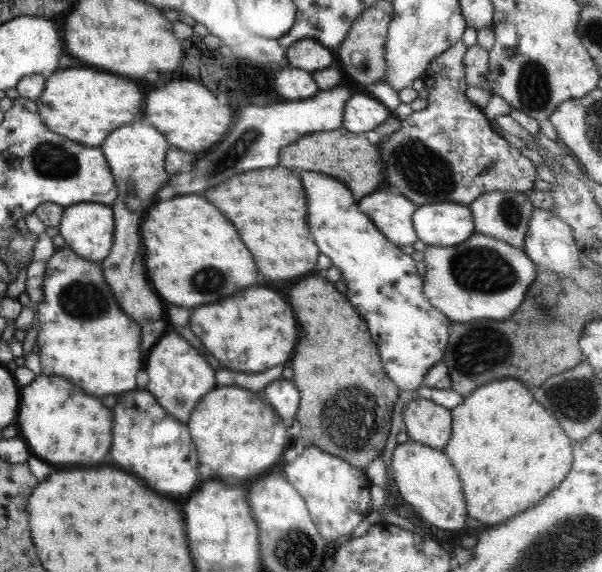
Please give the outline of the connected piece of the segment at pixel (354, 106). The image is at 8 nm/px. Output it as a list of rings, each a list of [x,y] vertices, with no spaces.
[[[351,94],[344,102],[342,126],[352,132],[368,132],[388,118],[388,109],[368,94]]]

